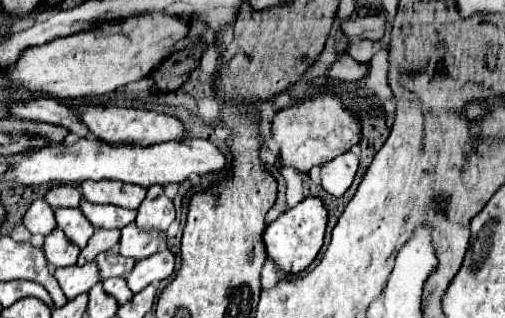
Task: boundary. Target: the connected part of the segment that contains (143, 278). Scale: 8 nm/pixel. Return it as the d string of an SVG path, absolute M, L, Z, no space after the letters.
M164 249L136 263L132 273L128 275L128 287L132 293L138 293L150 283L160 283L162 279L168 279L172 273L174 273L174 255L170 249Z

